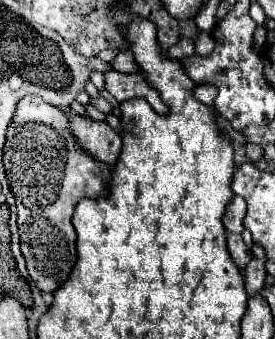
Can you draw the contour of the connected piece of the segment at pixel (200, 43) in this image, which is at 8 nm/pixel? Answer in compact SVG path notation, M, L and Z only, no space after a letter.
M201 31L195 41L195 53L201 56L209 55L215 47L215 39L212 34Z

